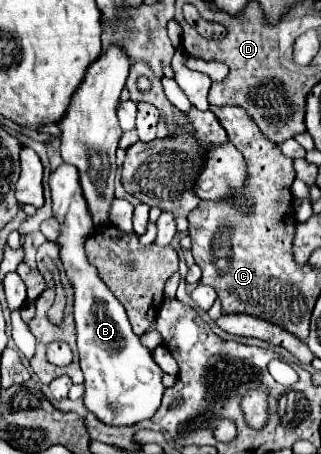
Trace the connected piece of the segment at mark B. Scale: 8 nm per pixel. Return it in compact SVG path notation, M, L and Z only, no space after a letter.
M62 163L50 175L50 189L54 217L62 225L56 243L60 245L60 257L74 287L78 353L82 373L86 377L84 405L106 425L130 427L140 421L152 419L162 403L162 395L166 389L162 385L164 371L160 371L160 367L156 365L152 351L140 343L138 335L134 335L122 303L108 291L108 287L104 287L102 279L98 279L98 271L90 263L86 263L84 239L88 239L88 235L92 233L92 215L80 189L78 169L74 165Z

